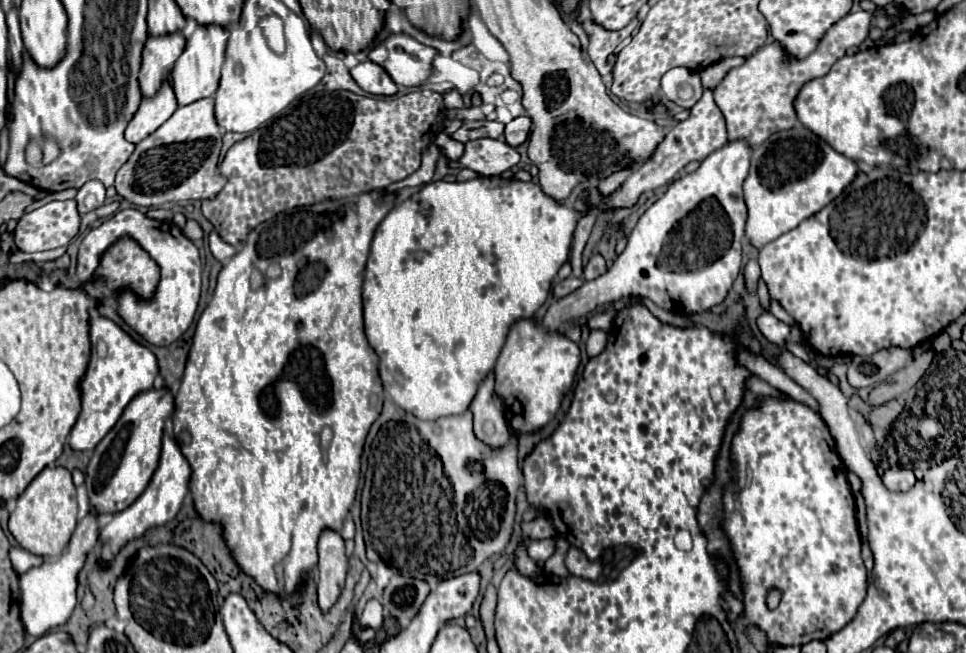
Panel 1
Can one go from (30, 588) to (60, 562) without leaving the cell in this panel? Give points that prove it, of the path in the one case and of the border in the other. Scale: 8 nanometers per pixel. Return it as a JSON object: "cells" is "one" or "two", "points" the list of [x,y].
{"cells":"one","points":[[49,582]]}

